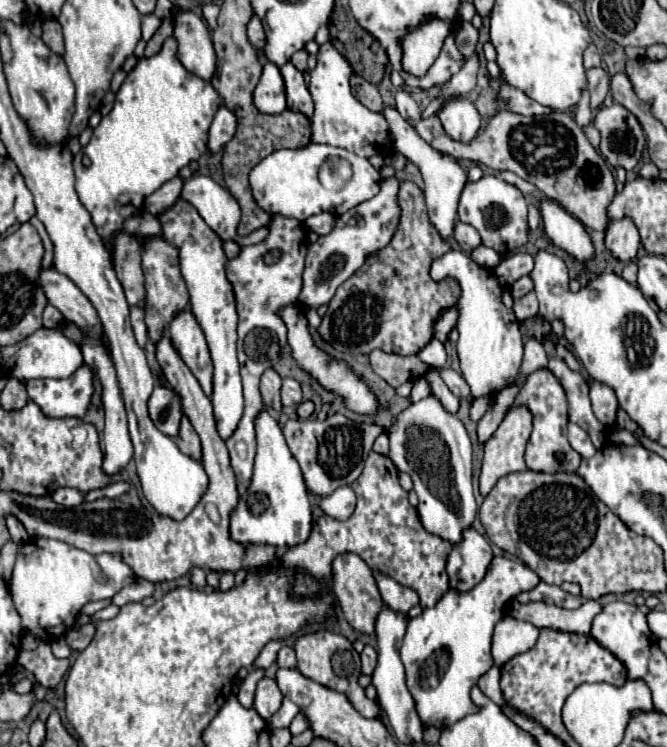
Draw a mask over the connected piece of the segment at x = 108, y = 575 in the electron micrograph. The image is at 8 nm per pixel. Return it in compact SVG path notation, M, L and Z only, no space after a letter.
M34 538L34 540L28 540L26 544L22 544L18 550L18 560L16 560L16 566L12 572L10 594L12 594L12 600L16 604L18 614L22 618L24 634L32 634L38 640L46 642L46 638L60 638L66 632L70 632L80 608L86 602L112 598L116 592L120 592L120 588L132 584L132 580L134 580L132 570L116 554L96 554L94 556L94 554L88 554L84 550L72 548L60 540Z

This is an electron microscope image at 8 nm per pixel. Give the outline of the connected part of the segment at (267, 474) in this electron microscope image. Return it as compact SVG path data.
M262 408L254 420L256 426L256 462L248 492L230 514L230 538L238 544L268 544L278 550L302 544L312 530L310 494L300 476L292 452L286 446L280 424Z

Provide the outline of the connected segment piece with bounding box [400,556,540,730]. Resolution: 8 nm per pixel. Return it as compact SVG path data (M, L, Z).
M498 556L492 560L484 580L474 586L468 592L458 592L458 590L448 590L434 608L426 608L420 616L408 620L406 636L400 648L400 658L406 668L406 686L414 698L416 712L422 720L424 726L436 726L440 730L452 726L456 720L472 714L476 706L470 700L470 688L478 682L478 678L494 664L492 654L490 654L490 644L492 644L492 630L496 622L504 616L508 602L518 596L524 590L534 588L540 582L540 578L524 564L508 560L504 556Z

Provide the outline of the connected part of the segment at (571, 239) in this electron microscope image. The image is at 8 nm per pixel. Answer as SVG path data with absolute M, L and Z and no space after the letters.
M542 198L538 202L538 210L544 224L544 232L556 248L568 252L568 256L578 262L594 260L594 244L578 218L574 218L556 200L550 198Z

